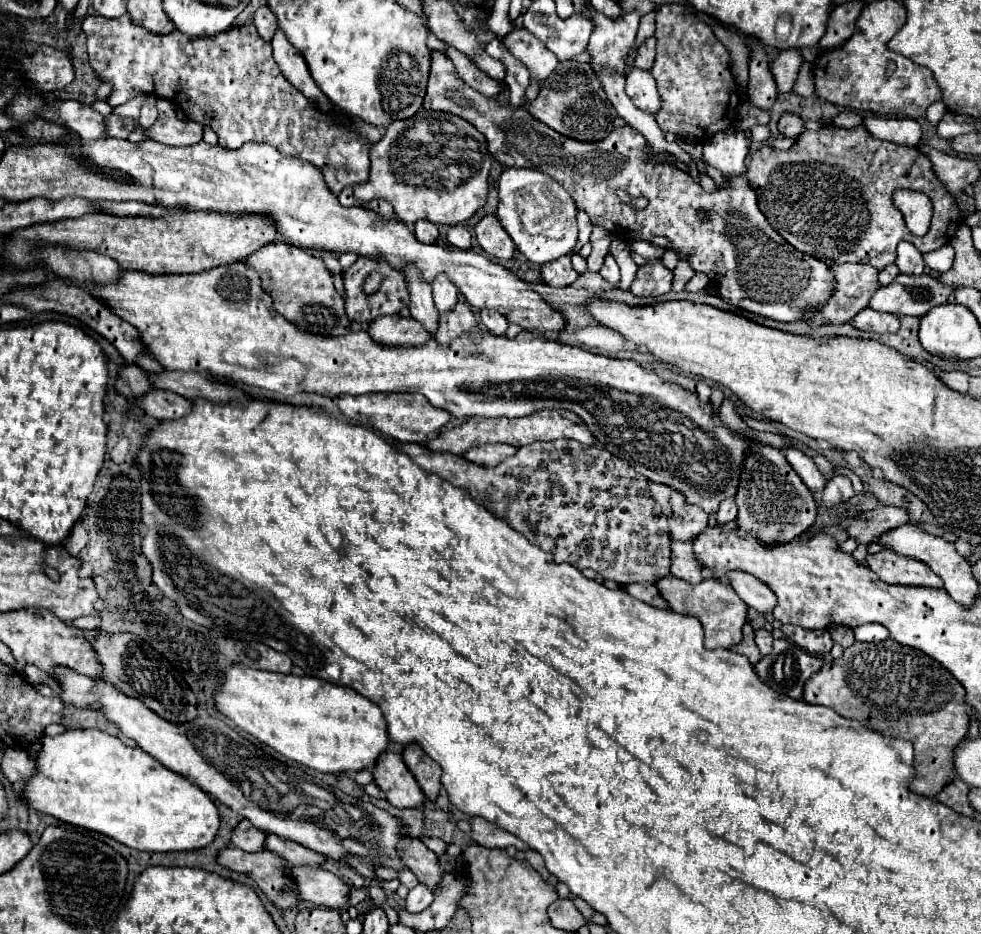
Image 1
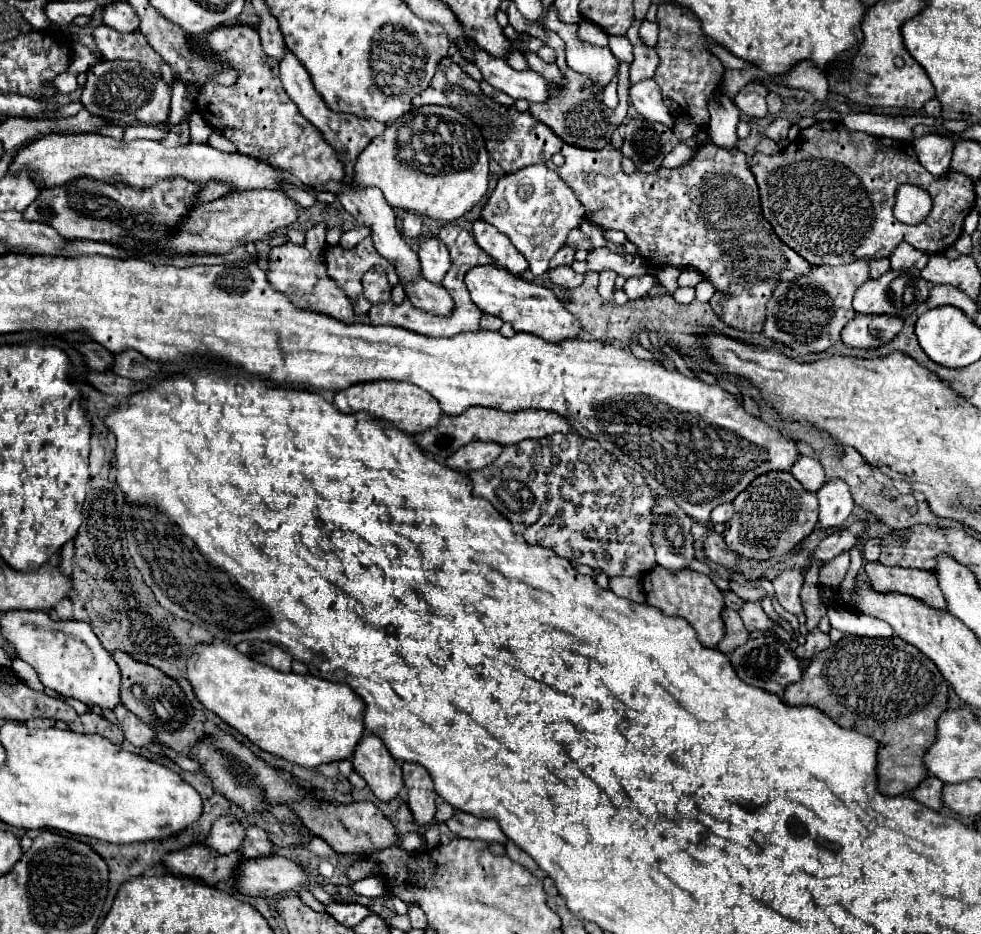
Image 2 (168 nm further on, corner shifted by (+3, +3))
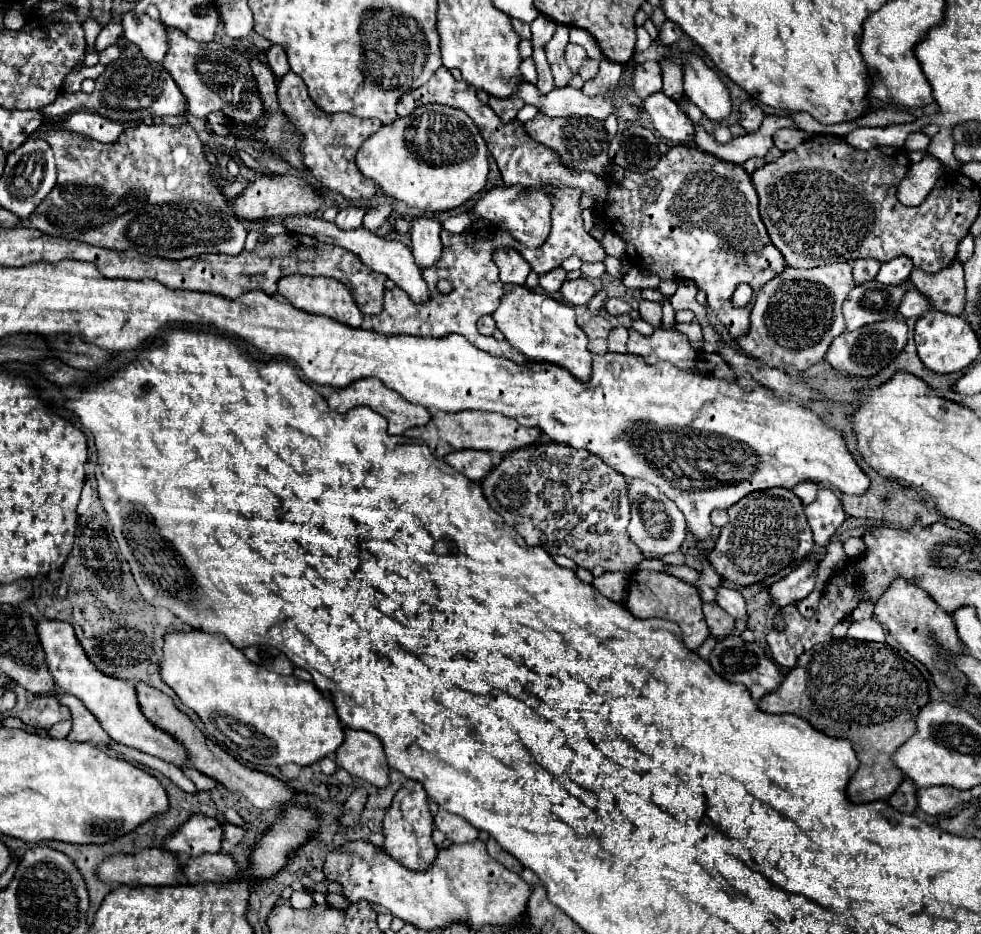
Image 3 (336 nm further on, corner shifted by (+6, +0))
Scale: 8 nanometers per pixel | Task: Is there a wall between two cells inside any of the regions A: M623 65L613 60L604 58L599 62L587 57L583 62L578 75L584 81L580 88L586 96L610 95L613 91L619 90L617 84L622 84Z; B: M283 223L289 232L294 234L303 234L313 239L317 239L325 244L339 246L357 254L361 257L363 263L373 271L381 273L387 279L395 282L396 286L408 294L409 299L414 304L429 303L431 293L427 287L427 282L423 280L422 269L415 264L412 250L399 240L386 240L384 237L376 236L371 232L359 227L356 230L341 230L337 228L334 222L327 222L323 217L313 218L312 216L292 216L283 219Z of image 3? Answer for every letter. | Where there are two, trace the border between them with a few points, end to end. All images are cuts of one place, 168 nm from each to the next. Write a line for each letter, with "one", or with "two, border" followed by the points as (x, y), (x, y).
A: two, border (600, 62), (595, 77), (584, 82)
B: one

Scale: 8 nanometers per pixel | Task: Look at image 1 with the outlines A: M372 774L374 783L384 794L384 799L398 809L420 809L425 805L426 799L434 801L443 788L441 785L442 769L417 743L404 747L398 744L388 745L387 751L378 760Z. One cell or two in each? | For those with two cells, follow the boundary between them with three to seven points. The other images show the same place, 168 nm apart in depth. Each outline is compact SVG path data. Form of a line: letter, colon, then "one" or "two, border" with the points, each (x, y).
A: two, border (401, 747), (402, 761), (426, 798)

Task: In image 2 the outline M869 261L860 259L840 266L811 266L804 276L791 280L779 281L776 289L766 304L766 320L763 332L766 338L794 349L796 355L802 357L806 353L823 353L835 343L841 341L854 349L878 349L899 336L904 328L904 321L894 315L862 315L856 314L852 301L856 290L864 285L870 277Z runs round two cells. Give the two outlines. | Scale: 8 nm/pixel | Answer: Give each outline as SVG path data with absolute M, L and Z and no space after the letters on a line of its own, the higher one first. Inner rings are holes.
M860 259L847 265L811 266L804 276L779 281L766 304L765 337L794 349L799 357L826 352L840 342L844 327L857 315L852 307L854 293L870 279L868 263Z
M855 315L841 332L841 343L854 349L878 349L899 336L904 321L894 315Z

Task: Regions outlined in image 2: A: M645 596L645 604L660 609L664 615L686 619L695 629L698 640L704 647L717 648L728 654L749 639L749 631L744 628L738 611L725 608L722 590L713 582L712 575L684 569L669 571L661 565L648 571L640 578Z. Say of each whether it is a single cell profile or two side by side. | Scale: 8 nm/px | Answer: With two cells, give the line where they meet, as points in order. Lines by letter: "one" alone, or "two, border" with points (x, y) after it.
A: two, border (724, 607), (720, 613), (724, 634), (718, 641), (717, 647)

